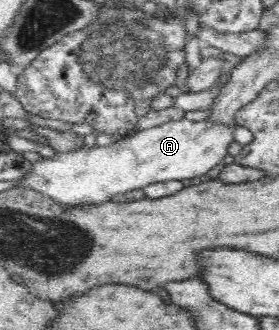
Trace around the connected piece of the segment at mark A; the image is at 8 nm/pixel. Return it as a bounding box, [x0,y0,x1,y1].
[16,118,236,204]

